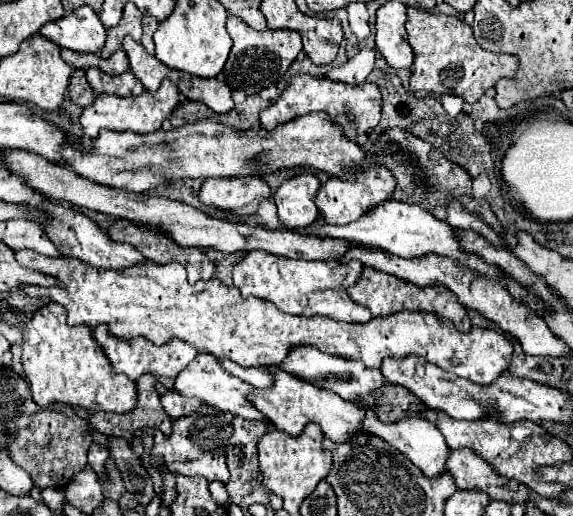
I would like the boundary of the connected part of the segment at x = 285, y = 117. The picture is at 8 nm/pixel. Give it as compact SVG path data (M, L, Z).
M295 75L289 83L289 87L279 95L279 99L261 111L261 127L273 129L281 123L287 123L295 117L323 111L327 115L333 115L333 121L343 125L345 137L355 139L359 133L371 133L375 125L381 119L381 93L377 85L363 83L363 85L347 85L339 81L331 81L325 77L311 77L311 75Z

